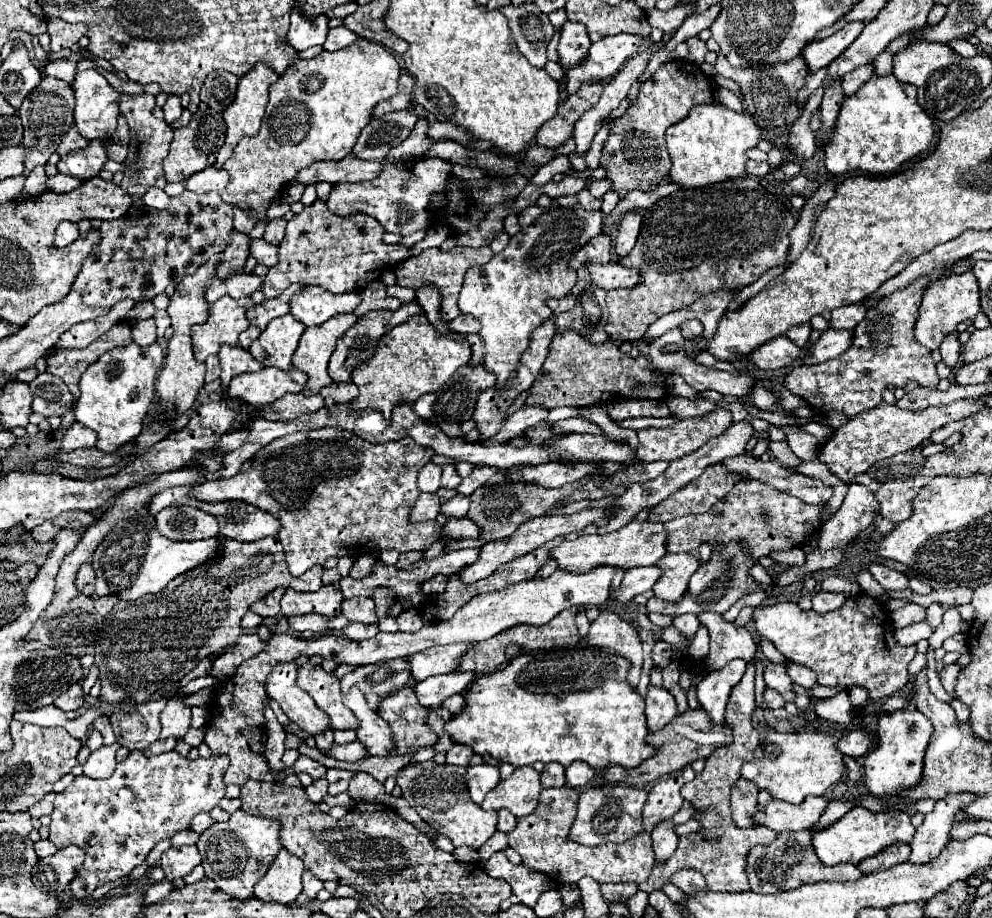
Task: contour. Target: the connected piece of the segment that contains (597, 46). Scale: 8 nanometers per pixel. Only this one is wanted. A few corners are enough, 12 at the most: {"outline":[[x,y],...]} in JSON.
{"outline":[[618,33],[592,43],[566,71],[566,91],[610,79],[646,37]]}

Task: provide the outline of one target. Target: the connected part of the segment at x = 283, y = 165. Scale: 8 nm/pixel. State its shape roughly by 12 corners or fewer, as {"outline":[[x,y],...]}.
{"outline":[[356,39],[298,59],[222,199],[264,219],[320,159],[344,159],[400,65]]}

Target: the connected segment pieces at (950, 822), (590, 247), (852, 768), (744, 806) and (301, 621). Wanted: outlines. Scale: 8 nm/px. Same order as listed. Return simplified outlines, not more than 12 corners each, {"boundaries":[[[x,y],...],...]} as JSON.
{"boundaries":[[[974,795],[936,801],[910,843],[910,863],[930,863],[950,841],[954,817]],[[608,235],[590,239],[570,259],[578,269],[588,263],[608,263],[612,241]],[[846,757],[846,777],[860,783],[863,777],[862,767],[854,757]],[[742,777],[732,787],[732,817],[742,829],[758,827],[758,789]],[[302,615],[288,619],[294,631],[312,631],[316,635],[328,635],[332,619],[322,615]]]}

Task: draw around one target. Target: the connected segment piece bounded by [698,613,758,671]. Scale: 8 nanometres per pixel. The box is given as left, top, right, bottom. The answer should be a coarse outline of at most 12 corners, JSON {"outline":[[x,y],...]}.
{"outline":[[718,613],[698,619],[710,631],[708,671],[736,657],[752,661],[758,641]]}

